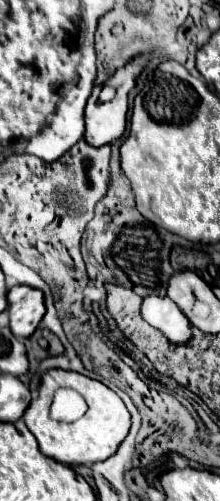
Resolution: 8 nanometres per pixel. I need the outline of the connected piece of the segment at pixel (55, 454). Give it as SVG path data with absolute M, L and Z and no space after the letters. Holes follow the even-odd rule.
M51 369L43 375L41 387L39 387L39 397L35 401L31 401L29 409L23 413L23 421L25 421L27 429L35 435L41 453L49 455L55 461L67 463L67 465L97 463L97 461L111 457L131 427L131 415L129 415L123 399L113 389L109 389L107 385L103 385L97 379L79 375L75 371L63 371L63 369ZM61 387L79 391L83 395L83 399L87 401L87 407L89 407L87 413L73 423L53 421L49 417L49 407L51 407L53 395Z

